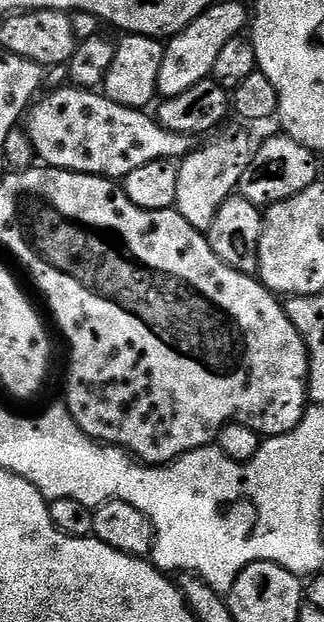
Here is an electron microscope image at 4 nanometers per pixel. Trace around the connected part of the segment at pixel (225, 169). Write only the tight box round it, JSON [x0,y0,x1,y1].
[174,136,250,230]

